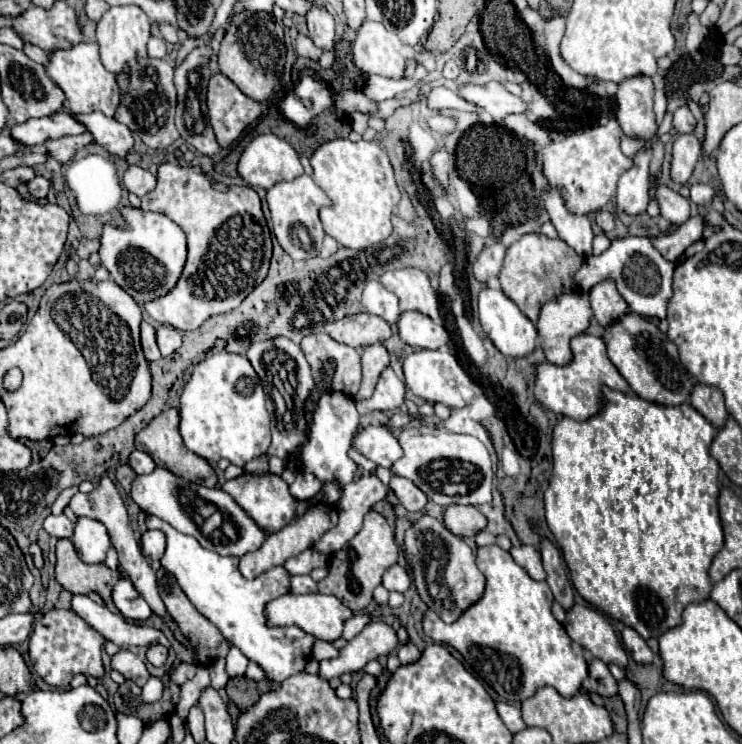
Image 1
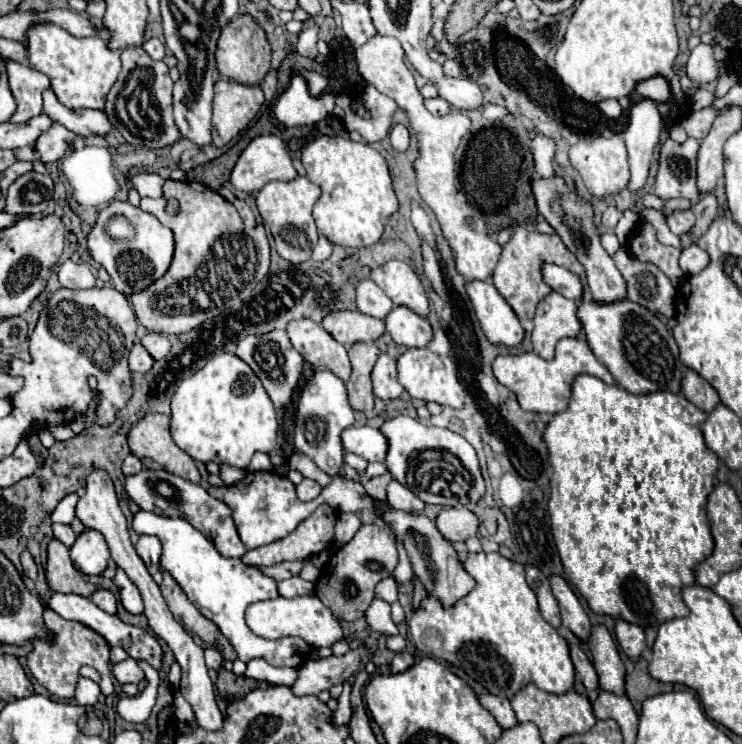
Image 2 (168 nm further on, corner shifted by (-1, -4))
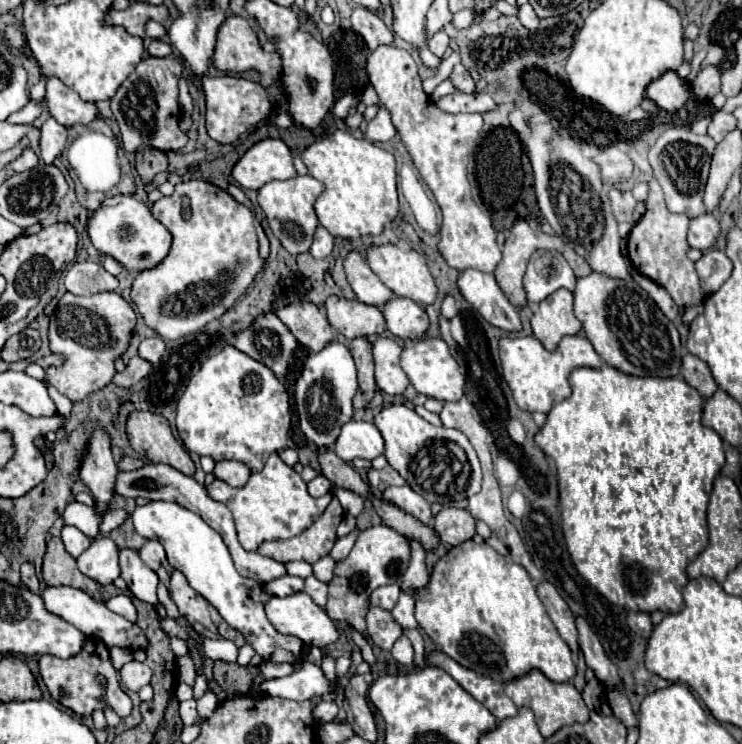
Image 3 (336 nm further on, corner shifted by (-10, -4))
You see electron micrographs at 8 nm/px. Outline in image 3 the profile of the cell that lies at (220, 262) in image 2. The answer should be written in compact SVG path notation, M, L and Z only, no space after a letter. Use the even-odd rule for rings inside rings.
M190 180L176 184L172 196L154 202L152 214L172 232L174 240L170 254L158 268L144 270L136 276L132 300L146 326L156 330L164 340L176 340L198 332L198 328L228 312L248 292L254 278L264 270L266 260L258 254L254 214L226 190L210 182ZM182 196L190 198L190 220L180 216Z

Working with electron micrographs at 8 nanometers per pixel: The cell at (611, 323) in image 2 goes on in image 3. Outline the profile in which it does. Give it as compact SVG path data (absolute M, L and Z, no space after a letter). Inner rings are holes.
M596 272L578 278L574 290L574 314L582 322L586 338L608 366L640 378L680 376L682 346L678 328L634 280L614 280Z

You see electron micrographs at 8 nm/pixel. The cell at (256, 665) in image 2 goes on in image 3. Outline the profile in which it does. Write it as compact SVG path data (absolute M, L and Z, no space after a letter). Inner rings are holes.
M262 662L260 664L260 672L264 674L266 680L270 678L282 678L282 676L290 676L294 672L292 664L274 664L274 662Z

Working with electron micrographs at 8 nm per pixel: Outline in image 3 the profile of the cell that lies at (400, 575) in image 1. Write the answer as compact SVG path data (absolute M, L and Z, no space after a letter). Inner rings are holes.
M388 584L388 586L376 588L372 592L372 596L370 596L370 602L372 602L372 606L392 610L396 606L396 602L398 602L398 596L400 596L400 586L398 584Z

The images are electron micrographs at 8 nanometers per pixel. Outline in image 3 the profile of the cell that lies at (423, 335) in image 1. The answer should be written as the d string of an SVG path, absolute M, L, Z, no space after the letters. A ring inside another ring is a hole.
M392 298L384 306L384 318L386 318L386 328L402 340L418 340L426 334L430 328L428 314L422 306L408 298Z

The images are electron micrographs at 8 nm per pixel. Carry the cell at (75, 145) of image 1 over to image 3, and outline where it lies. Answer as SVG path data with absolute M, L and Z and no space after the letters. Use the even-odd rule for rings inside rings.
M48 118L44 122L44 126L40 128L42 138L40 138L40 150L42 150L42 160L46 164L52 164L54 158L58 158L66 146L66 138L68 138L68 130L66 126L58 124L54 118Z

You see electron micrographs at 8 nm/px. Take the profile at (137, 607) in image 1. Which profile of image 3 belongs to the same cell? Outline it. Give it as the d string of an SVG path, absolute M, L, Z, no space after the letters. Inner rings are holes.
M120 550L120 570L122 570L122 578L128 584L128 590L142 602L156 606L158 598L156 598L156 586L158 586L158 576L154 570L146 568L146 564L142 564L138 552L134 550Z

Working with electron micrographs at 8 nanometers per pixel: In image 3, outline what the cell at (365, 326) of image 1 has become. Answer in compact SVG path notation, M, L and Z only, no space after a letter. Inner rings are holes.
M330 296L326 300L326 312L332 328L348 340L382 336L382 332L386 330L382 310L378 310L376 306L362 304L358 300Z

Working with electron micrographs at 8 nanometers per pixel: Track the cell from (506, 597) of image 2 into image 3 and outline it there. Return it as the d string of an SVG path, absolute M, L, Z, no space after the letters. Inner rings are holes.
M468 540L452 548L444 558L436 562L430 582L424 588L418 588L414 598L418 626L440 652L444 652L464 668L470 668L482 676L490 676L500 684L522 678L530 670L540 670L552 682L572 682L576 676L572 652L560 638L554 622L548 618L526 568L512 560L506 560L486 542L476 544Z

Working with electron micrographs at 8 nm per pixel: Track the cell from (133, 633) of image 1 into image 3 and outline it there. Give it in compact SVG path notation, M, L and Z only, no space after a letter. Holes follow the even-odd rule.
M58 586L58 588L46 588L42 592L42 600L46 604L46 610L64 618L66 622L70 622L72 626L76 626L78 630L82 630L86 636L96 636L100 638L106 646L120 646L120 648L128 648L128 650L146 650L148 638L142 632L140 626L136 626L134 622L110 612L106 608L104 602L96 602L94 598L90 598L86 592L70 588L70 586Z

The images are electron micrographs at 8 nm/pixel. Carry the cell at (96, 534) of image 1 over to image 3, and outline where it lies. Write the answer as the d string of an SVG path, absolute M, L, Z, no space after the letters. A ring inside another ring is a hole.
M94 538L88 550L78 556L78 568L100 584L110 584L118 578L118 548L110 538Z

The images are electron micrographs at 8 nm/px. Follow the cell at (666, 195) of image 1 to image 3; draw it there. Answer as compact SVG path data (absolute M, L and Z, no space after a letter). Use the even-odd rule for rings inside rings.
M706 212L694 220L690 220L690 228L688 228L688 244L692 248L698 248L698 250L708 250L714 246L716 238L720 234L720 226L718 226L718 220Z

